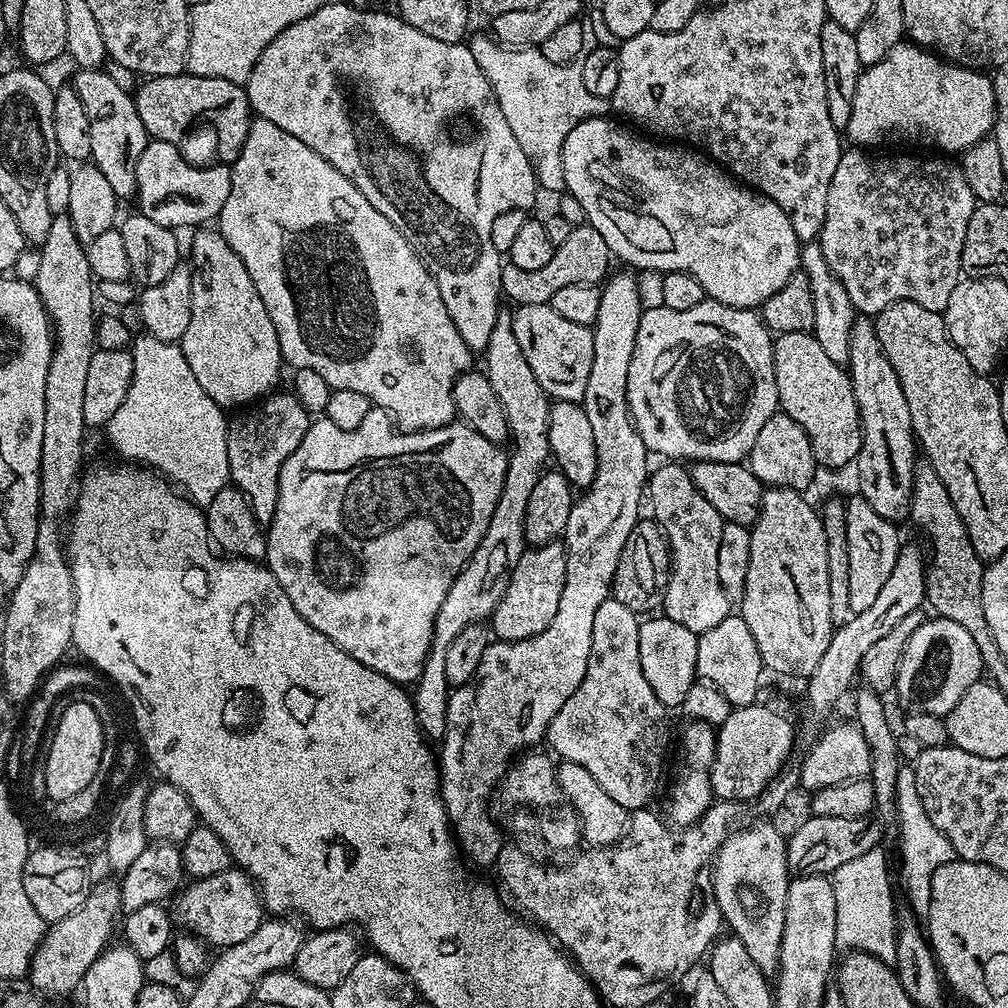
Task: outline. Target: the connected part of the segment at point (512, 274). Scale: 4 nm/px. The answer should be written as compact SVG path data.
M586 222L577 223L570 230L566 242L554 250L550 262L541 266L538 270L521 270L508 262L500 268L500 290L505 297L513 300L513 305L522 304L548 304L550 298L554 298L555 292L566 286L578 286L579 284L599 285L609 275L608 263L613 263L614 257L602 234L594 230Z

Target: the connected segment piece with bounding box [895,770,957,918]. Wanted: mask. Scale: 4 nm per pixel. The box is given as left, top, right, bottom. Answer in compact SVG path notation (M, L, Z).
M912 770L901 771L896 787L896 815L900 820L900 876L904 879L904 888L908 891L908 900L912 903L911 911L917 917L927 917L930 906L930 882L934 878L934 870L938 866L946 866L946 862L957 859L954 846L930 822L926 810L922 806L922 798L918 798L918 786L916 785L916 773Z

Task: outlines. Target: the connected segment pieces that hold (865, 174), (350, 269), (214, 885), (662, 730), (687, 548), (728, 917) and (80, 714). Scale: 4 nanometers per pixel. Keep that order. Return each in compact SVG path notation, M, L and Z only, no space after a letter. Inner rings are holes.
M852 146L841 151L838 170L834 170L834 178L830 182L830 194L826 198L826 222L822 226L818 243L822 254L826 254L826 266L842 282L842 290L850 294L850 302L857 313L869 318L875 317L877 312L886 310L894 302L918 302L918 306L926 306L926 310L934 310L944 313L950 294L954 291L954 286L958 286L962 279L962 242L966 242L966 226L970 226L970 214L974 214L978 203L975 194L970 190L970 186L964 177L963 167L956 164L955 159L945 158L940 154L928 154L932 156L871 156L871 151L861 150Z
M253 119L246 142L240 151L240 157L233 160L232 185L230 198L226 198L226 206L222 206L218 217L218 230L230 242L230 250L242 258L246 270L250 270L250 278L254 278L254 286L258 290L258 298L262 298L262 306L266 306L266 314L270 314L270 322L274 322L274 330L278 334L280 354L285 365L292 364L293 369L305 368L314 370L334 390L354 390L358 394L366 394L373 405L384 409L392 417L397 429L405 432L421 432L431 428L441 428L457 419L456 407L452 391L454 382L460 373L473 367L472 349L462 342L462 334L458 334L458 326L454 326L454 318L446 310L446 302L442 302L442 294L438 294L436 279L430 270L420 261L420 256L410 246L410 242L386 218L386 214L378 214L370 202L366 202L366 194L346 178L322 154L314 154L306 142L298 142L294 134L286 134L286 130L278 130L274 122Z
M230 866L225 872L219 872L208 876L204 880L193 879L187 886L181 887L170 904L170 915L177 925L180 924L185 933L191 934L204 941L205 945L216 947L216 950L223 950L234 946L238 942L250 938L254 930L258 930L260 921L265 919L266 909L260 902L260 894L253 884L247 872L241 868Z
M610 598L606 602L602 602L602 606L598 606L598 614L594 614L594 638L590 638L590 662L586 666L586 678L582 678L582 686L578 686L578 690L574 690L574 694L570 694L570 698L566 698L566 706L562 706L562 710L558 710L558 714L554 714L554 722L550 722L546 744L549 744L560 760L569 760L570 762L578 762L578 766L582 766L594 777L598 783L602 785L602 790L606 790L606 794L610 794L610 798L614 798L614 802L618 802L618 806L629 810L637 808L649 807L656 796L656 791L660 788L660 779L664 776L664 759L668 756L668 743L673 743L674 732L672 736L672 728L668 725L669 709L665 708L662 702L658 702L654 690L650 690L650 682L646 682L646 674L642 674L642 658L638 658L638 630L640 629L640 620L637 613L631 612L626 606L622 606L622 602L618 602L615 598Z
M664 462L660 469L653 471L648 477L646 500L652 503L651 515L660 525L664 539L668 541L668 550L672 557L672 566L668 577L666 603L663 605L663 615L669 616L674 622L686 626L686 630L702 633L710 630L710 626L718 626L722 618L730 615L730 601L722 590L722 582L718 582L718 542L722 542L722 530L725 521L710 506L710 502L694 486L691 471L680 462Z
M771 822L739 828L729 831L716 855L716 865L712 868L714 894L723 923L732 927L729 928L731 935L746 946L754 966L758 966L764 976L772 978L780 969L782 930L786 930L786 894L790 879L788 846L786 838Z
M73 702L63 711L56 728L51 729L52 741L48 744L48 753L42 756L45 770L47 799L57 802L73 797L85 789L98 771L103 750L103 728L105 721L86 702Z

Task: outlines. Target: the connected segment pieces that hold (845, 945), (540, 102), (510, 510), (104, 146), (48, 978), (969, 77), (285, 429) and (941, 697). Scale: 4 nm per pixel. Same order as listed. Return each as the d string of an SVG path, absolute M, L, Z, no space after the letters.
M883 847L866 850L862 858L854 858L854 862L845 862L838 870L831 873L830 879L834 886L834 906L838 906L838 922L836 923L836 947L840 950L859 950L869 952L885 962L896 958L896 925L898 911L896 900L892 897L892 876L888 873L888 856Z
M491 35L474 36L467 41L467 46L474 54L474 62L478 62L482 74L486 74L498 98L498 106L502 106L502 115L506 117L510 130L514 130L514 138L518 138L522 150L528 155L528 161L535 167L539 187L563 189L562 150L566 142L566 134L570 134L570 130L574 130L578 122L605 115L610 108L609 101L603 96L590 94L590 90L586 90L579 63L555 64L550 62L550 58L546 58L546 54L540 52L539 47L510 48L497 42Z
M511 311L497 312L494 330L490 330L490 342L482 353L482 359L490 386L494 386L494 394L498 394L498 402L502 402L511 443L514 442L516 445L508 452L506 478L502 482L502 494L498 494L494 514L490 514L490 526L486 526L482 542L478 542L464 569L460 571L458 578L454 578L446 594L446 602L442 602L438 610L432 634L432 648L428 651L420 677L417 678L414 691L411 693L416 718L425 737L432 742L443 741L446 730L446 706L450 691L450 685L446 682L446 650L450 648L450 642L458 636L459 631L464 630L466 626L487 621L502 598L508 585L507 576L512 573L518 558L526 550L526 502L530 502L530 494L534 494L534 486L545 471L544 463L549 463L550 460L550 398L542 390L538 378L534 378L530 362L526 362L526 354L522 354L522 346L518 346L518 338L514 338Z
M81 68L77 76L70 80L71 87L76 89L78 98L82 98L82 110L90 118L90 160L96 168L102 170L110 190L118 198L135 197L136 167L142 150L146 150L150 139L142 118L138 118L136 102L131 91L127 92L110 73L100 68Z
M97 879L88 892L86 902L82 902L74 914L66 914L66 918L53 920L47 925L26 973L32 987L44 998L68 996L75 988L77 991L84 983L86 970L94 966L100 953L109 945L108 938L115 926L117 929L121 916L119 883L115 879Z
M901 42L886 54L886 58L882 58L882 62L867 65L861 71L858 90L854 90L854 107L850 110L846 136L856 146L872 146L868 144L880 144L883 140L917 140L944 154L962 154L974 146L974 142L985 139L996 124L992 82L993 77L983 71L951 63L919 44Z
M280 391L263 397L251 409L253 412L249 416L241 420L233 419L228 425L228 475L235 488L250 502L254 518L262 526L271 524L274 510L278 510L278 478L282 474L282 466L286 458L298 450L313 421L313 417L291 391Z
M943 614L925 618L918 630L910 634L906 650L902 650L894 696L908 707L909 713L945 717L958 706L962 694L981 679L983 666L974 638L970 638L970 633L958 626L958 622L947 620Z

